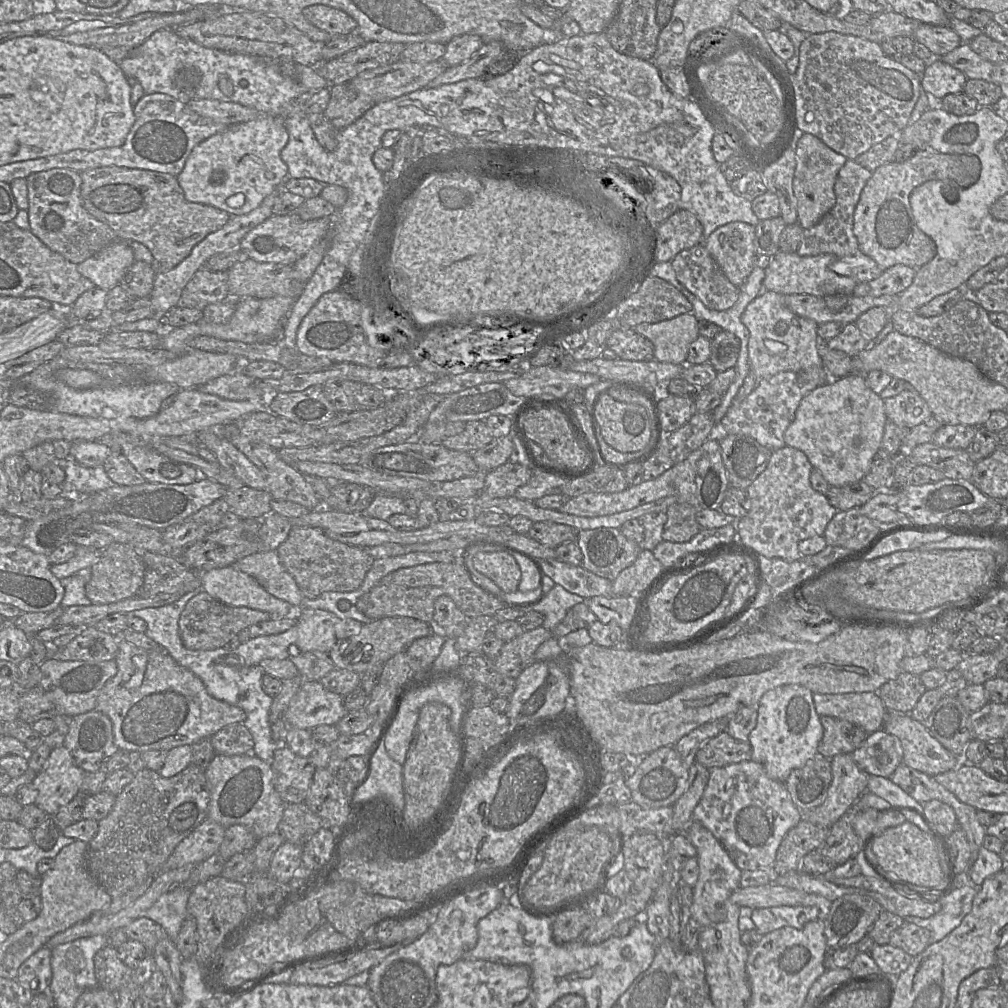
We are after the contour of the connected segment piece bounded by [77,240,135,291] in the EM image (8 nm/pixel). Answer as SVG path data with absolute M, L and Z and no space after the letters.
M116 240L77 265L79 273L96 287L109 291L119 285L128 268L135 262L132 248Z

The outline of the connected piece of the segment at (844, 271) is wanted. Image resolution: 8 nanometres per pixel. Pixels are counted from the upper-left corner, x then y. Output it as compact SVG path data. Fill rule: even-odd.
M848 159L845 162L838 172L834 185L836 195L834 207L816 225L804 230L803 240L796 252L800 256L834 255L835 261L831 265L831 269L841 276L853 278L858 283L874 280L883 273L879 265L860 250L853 231L854 211L861 192L872 173L855 160Z

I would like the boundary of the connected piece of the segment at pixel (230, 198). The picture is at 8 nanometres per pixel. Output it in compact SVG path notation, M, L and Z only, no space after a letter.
M260 114L251 121L230 125L196 145L177 176L186 200L219 208L231 216L245 215L257 208L265 197L282 186L289 177L288 167L281 158L281 151L289 141L284 119Z

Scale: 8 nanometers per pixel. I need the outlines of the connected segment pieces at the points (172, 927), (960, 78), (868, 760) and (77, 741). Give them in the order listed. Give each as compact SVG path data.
M180 885L163 894L155 904L144 912L144 917L159 924L167 937L175 942L187 915L187 903L191 889Z
M933 57L927 62L921 77L921 88L934 102L942 100L948 94L964 91L966 76L948 63Z
M879 729L868 735L852 757L867 774L889 778L902 763L902 745L896 736Z
M97 709L69 718L69 731L63 745L69 750L77 766L86 773L103 770L107 760L118 750L110 718Z

